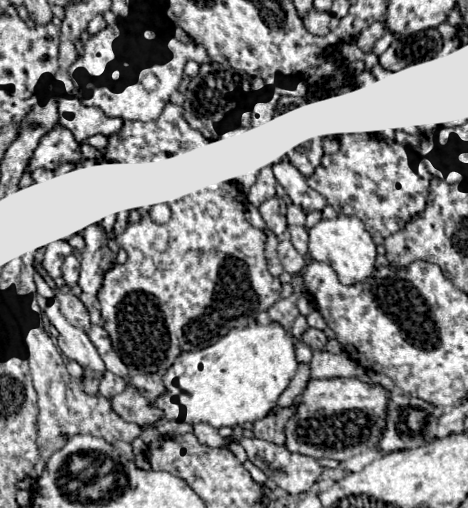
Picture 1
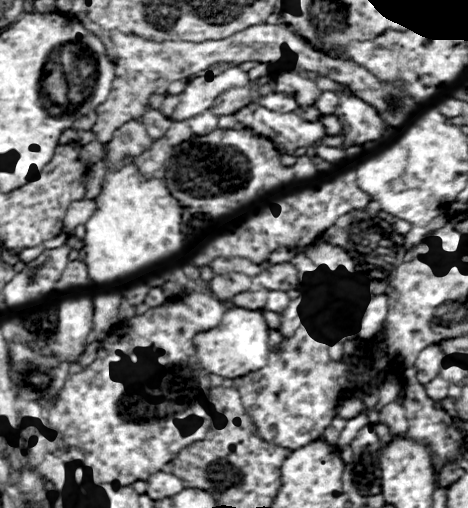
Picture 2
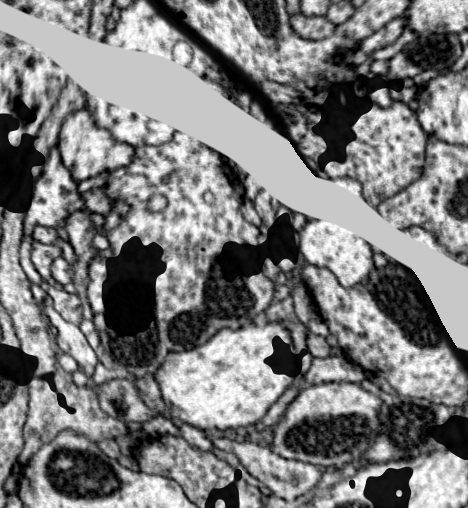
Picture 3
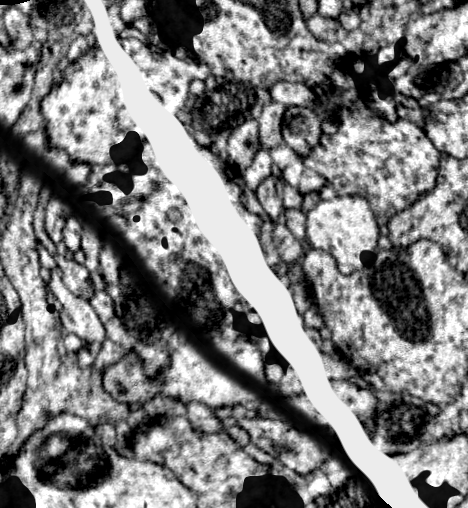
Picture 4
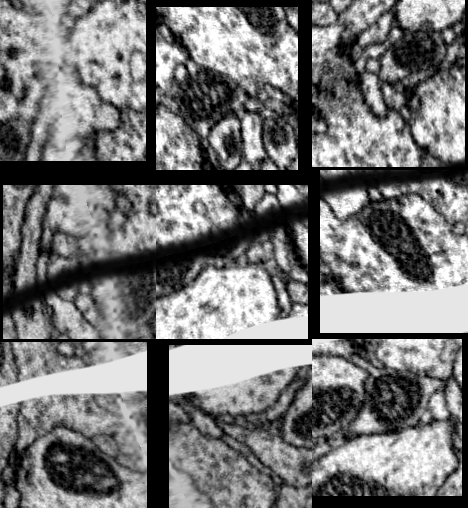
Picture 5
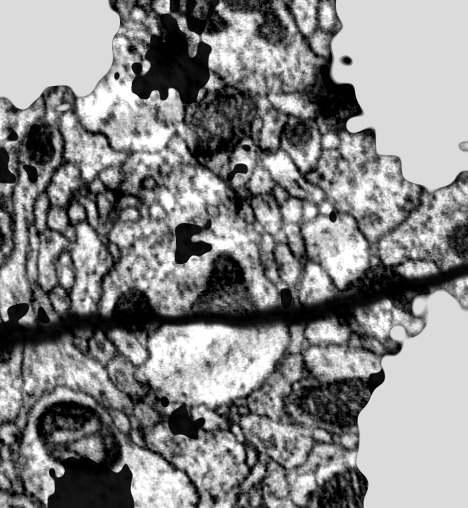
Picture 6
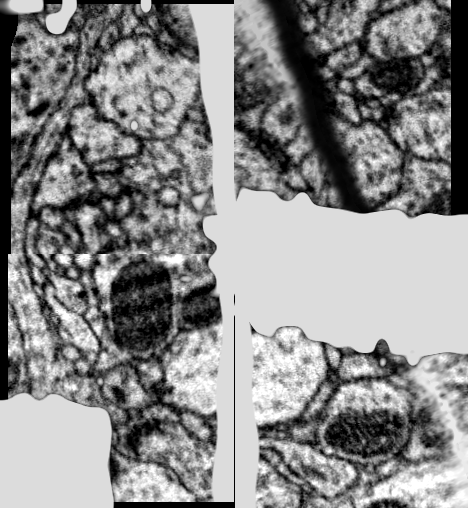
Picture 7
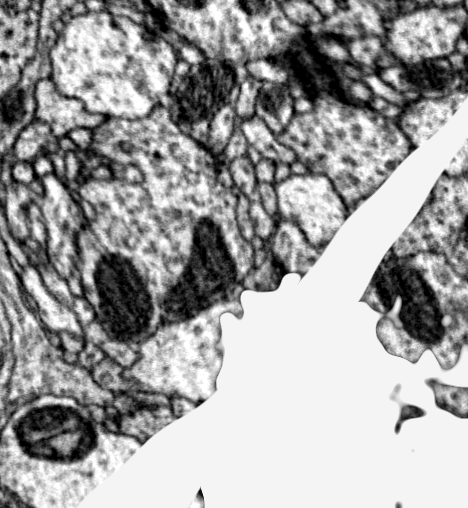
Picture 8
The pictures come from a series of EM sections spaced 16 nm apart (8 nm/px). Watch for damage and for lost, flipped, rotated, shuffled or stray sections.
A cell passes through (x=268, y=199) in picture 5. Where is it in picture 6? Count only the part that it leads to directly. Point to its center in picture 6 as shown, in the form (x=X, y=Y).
(x=266, y=210)

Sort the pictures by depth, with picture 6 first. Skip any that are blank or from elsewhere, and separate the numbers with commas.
6, 8, 2, 1, 4, 7, 3, 5

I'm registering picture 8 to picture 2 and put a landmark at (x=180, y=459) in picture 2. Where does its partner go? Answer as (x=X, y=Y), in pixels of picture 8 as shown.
(x=467, y=273)

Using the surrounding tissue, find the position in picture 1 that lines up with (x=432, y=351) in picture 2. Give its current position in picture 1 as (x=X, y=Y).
(x=310, y=24)

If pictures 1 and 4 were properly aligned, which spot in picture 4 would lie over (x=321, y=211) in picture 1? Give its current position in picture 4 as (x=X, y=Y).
(x=320, y=191)

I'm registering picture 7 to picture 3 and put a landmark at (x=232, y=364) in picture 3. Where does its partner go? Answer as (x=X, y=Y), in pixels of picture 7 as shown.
(x=270, y=359)

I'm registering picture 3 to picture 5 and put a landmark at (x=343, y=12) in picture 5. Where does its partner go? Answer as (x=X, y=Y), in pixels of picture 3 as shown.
(x=342, y=23)

